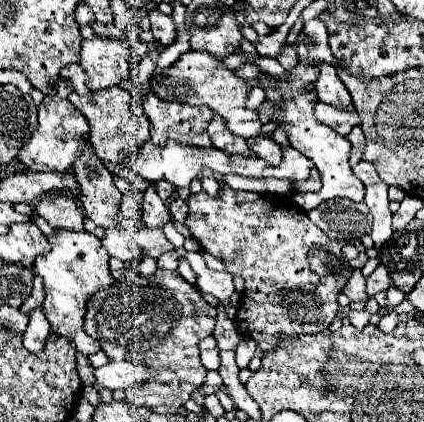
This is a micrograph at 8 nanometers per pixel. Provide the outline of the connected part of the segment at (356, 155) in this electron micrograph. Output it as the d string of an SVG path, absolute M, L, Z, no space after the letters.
M354 126L354 128L352 128L352 132L350 132L346 138L348 138L348 140L350 140L350 144L352 144L350 164L352 164L352 166L356 166L356 164L362 160L362 150L364 150L364 144L366 144L364 134L362 134L360 126Z

